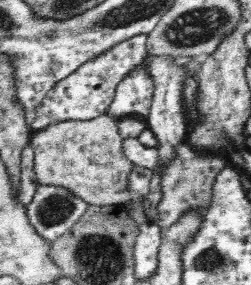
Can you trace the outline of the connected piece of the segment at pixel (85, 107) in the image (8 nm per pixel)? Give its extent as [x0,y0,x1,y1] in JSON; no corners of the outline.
[29,33,149,133]

